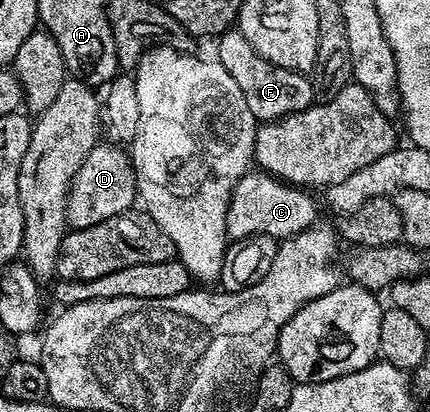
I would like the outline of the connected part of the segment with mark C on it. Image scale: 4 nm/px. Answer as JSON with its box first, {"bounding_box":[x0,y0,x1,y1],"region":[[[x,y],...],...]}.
{"bounding_box":[225,171,318,241],"region":[[[250,171],[240,177],[227,207],[225,232],[233,241],[251,235],[284,239],[310,229],[318,220],[317,209],[304,188],[288,184],[261,171]]]}

